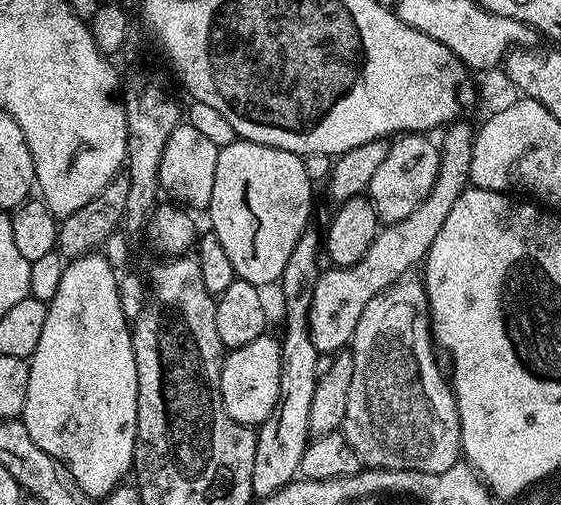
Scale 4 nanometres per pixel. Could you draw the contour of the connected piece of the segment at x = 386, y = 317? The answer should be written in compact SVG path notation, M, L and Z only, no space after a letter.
M420 280L396 281L385 292L375 295L353 332L351 352L355 375L351 375L351 391L347 391L347 415L341 429L347 443L355 447L362 466L370 469L410 469L411 471L443 472L459 461L461 451L461 424L457 401L450 382L437 366L438 350L433 339L429 319L429 300Z

